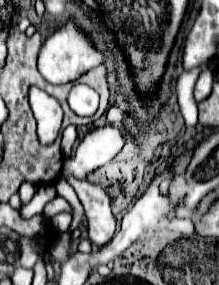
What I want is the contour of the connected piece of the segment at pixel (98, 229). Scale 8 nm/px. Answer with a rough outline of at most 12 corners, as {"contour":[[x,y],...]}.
{"contour":[[74,177],[88,217],[88,237],[106,245],[116,231],[110,197],[104,189]]}

